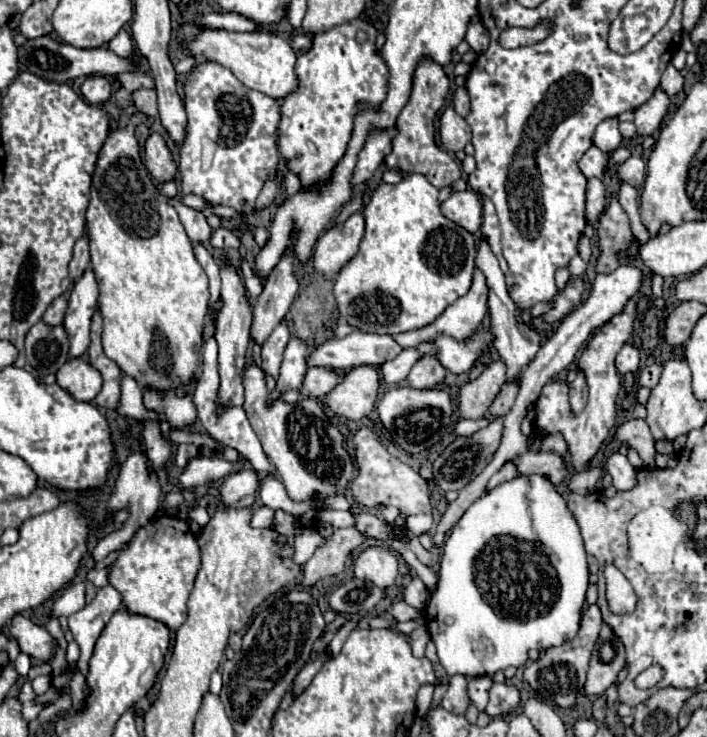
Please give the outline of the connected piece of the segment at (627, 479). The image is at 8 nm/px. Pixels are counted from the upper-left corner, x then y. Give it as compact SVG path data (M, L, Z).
M614 453L608 457L606 461L606 471L612 475L614 479L614 487L618 491L630 491L632 487L636 487L638 479L636 479L636 469L630 465L630 461L620 455L620 453Z

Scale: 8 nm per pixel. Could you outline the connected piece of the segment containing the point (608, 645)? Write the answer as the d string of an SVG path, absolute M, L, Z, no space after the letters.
M604 625L590 659L590 671L584 685L584 693L604 695L604 691L616 683L618 673L624 667L624 655L626 653L622 649L622 641L618 641L618 637L614 637L614 631Z

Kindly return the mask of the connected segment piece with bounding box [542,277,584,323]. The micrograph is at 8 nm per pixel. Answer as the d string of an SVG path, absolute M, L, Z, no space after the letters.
M570 277L564 289L560 289L552 299L550 299L550 309L542 313L542 319L546 323L558 323L562 317L566 317L582 299L584 295L584 281L578 277Z

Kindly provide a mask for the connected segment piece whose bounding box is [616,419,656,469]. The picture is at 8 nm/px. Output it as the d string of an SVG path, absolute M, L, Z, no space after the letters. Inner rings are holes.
M630 419L628 423L620 425L616 429L616 437L620 441L626 441L630 447L634 447L638 451L638 455L642 457L646 469L656 467L656 463L654 463L654 455L656 455L654 439L652 439L650 427L644 419Z

